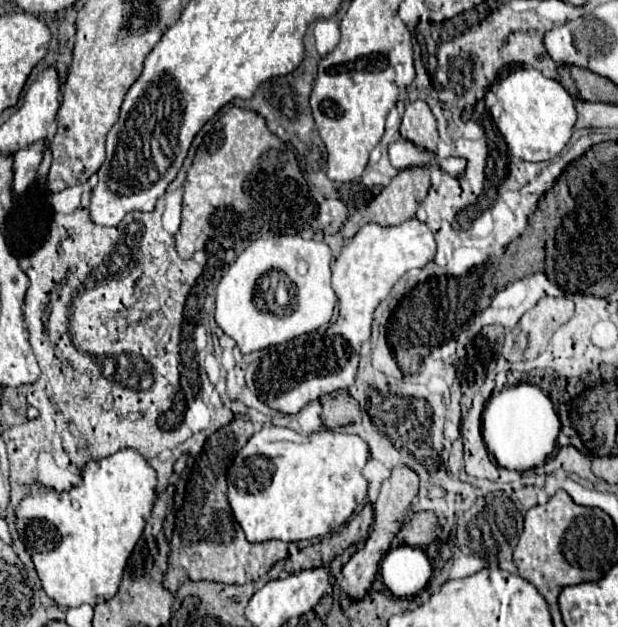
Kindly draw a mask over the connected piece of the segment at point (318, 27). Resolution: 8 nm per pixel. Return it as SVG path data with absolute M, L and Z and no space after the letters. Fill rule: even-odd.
M335 17L319 19L315 23L313 33L315 33L315 49L317 49L317 53L319 53L319 57L325 57L339 43L339 21Z

